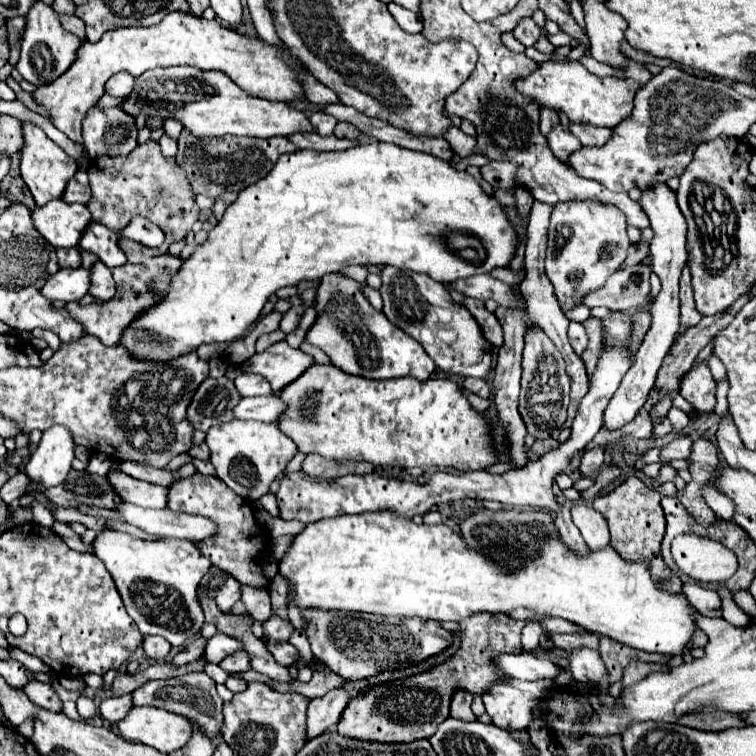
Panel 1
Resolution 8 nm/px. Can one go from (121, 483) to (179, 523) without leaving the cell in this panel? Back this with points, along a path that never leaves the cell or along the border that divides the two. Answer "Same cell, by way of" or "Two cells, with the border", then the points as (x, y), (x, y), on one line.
Two cells, with the border (122, 501), (134, 504), (135, 506), (140, 506), (141, 508), (163, 509), (166, 507)

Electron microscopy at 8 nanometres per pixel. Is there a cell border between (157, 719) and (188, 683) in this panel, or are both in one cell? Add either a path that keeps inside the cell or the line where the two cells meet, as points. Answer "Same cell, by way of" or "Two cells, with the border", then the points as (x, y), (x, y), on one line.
Two cells, with the border (133, 707), (162, 708), (163, 710), (168, 710), (169, 712), (174, 712), (175, 714), (183, 716), (183, 718), (186, 718), (193, 727)

